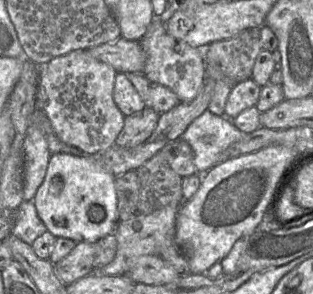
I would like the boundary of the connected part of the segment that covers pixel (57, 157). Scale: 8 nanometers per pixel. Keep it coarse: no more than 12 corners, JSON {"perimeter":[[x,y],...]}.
{"perimeter":[[52,154],[33,203],[51,234],[96,243],[119,221],[115,176]]}

